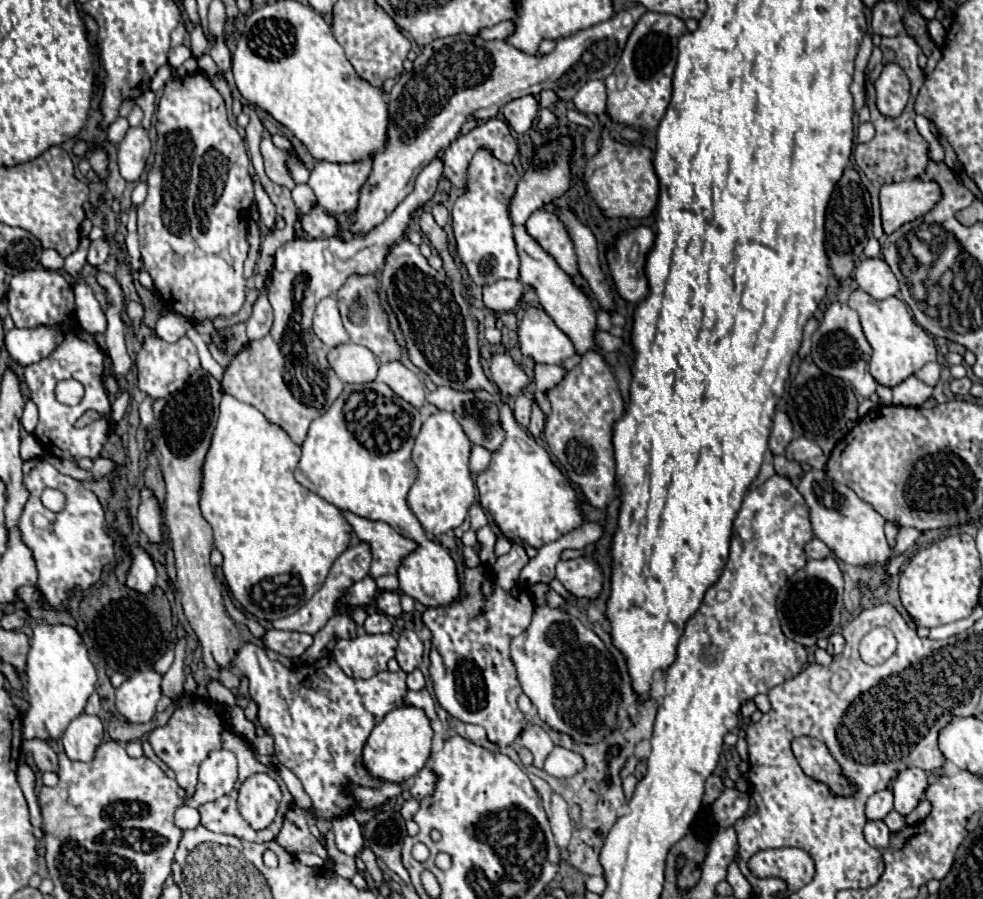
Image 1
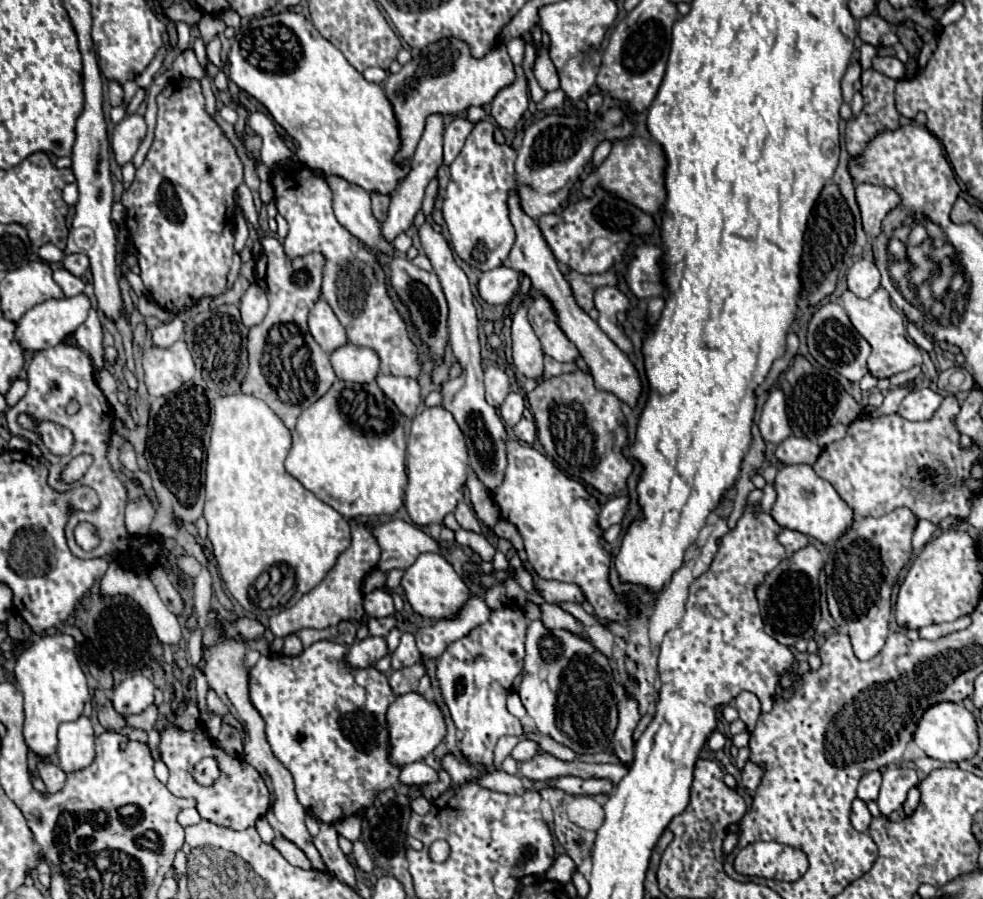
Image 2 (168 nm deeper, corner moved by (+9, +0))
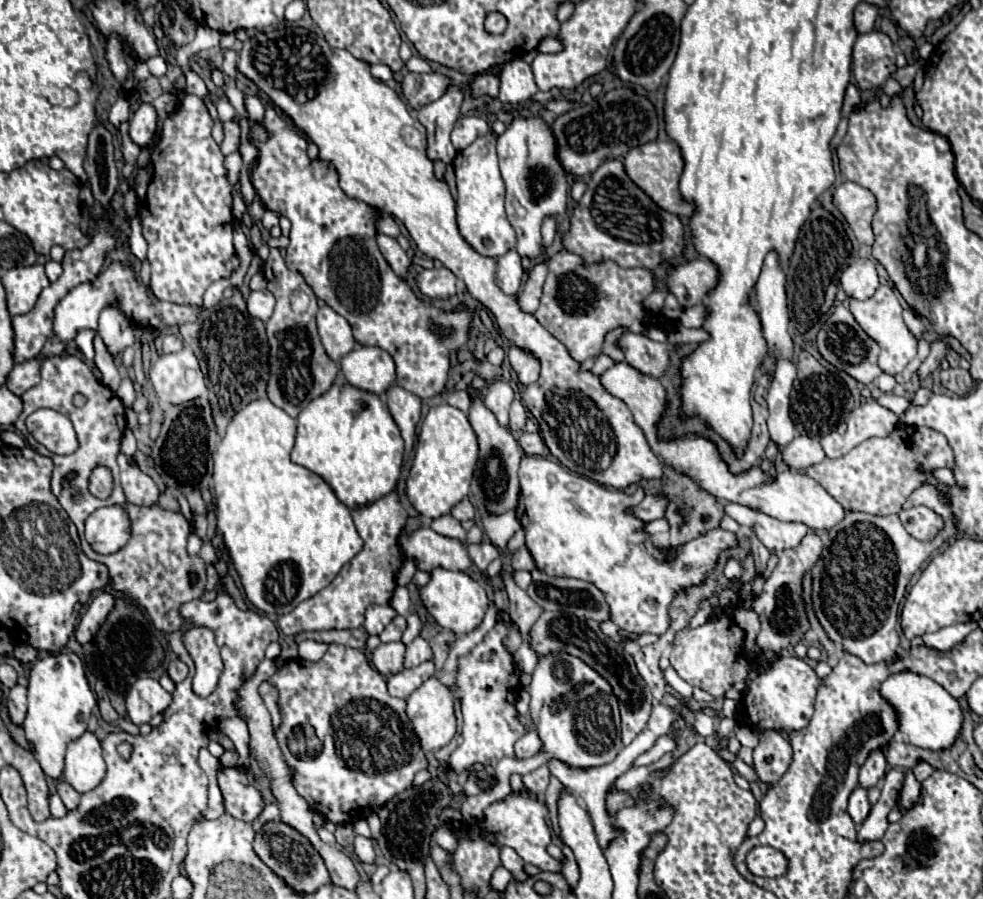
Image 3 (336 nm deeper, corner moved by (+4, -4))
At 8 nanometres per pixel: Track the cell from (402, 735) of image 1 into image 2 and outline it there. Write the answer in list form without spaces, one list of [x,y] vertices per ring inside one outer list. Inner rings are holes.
[[[417,692],[397,696],[397,700],[387,710],[387,728],[389,728],[389,738],[391,738],[389,760],[397,766],[407,766],[411,762],[425,758],[427,754],[433,752],[433,748],[447,734],[447,726],[445,726],[439,706]]]

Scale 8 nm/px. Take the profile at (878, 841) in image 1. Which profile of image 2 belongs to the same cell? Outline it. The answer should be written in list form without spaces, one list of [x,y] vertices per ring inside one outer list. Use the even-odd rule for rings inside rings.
[[[855,798],[851,804],[851,824],[859,830],[859,832],[867,832],[869,824],[871,824],[871,812],[867,810],[867,804],[861,798]]]

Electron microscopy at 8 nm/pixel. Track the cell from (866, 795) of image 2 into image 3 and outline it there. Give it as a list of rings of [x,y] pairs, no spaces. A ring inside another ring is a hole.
[[[872,752],[866,764],[860,768],[860,786],[864,790],[874,788],[886,774],[886,758],[882,752]]]

